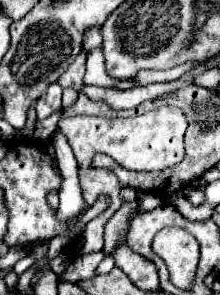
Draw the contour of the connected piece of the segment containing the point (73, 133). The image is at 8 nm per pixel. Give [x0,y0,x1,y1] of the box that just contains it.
[59,107,187,255]

